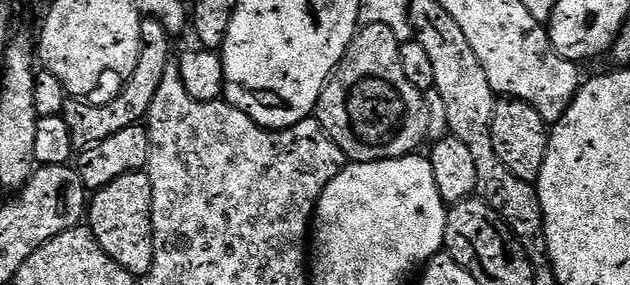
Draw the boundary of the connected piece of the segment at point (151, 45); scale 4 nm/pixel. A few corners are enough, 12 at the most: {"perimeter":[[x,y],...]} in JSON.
{"perimeter":[[143,17],[136,72],[103,106],[67,100],[75,151],[145,119],[172,35]]}

